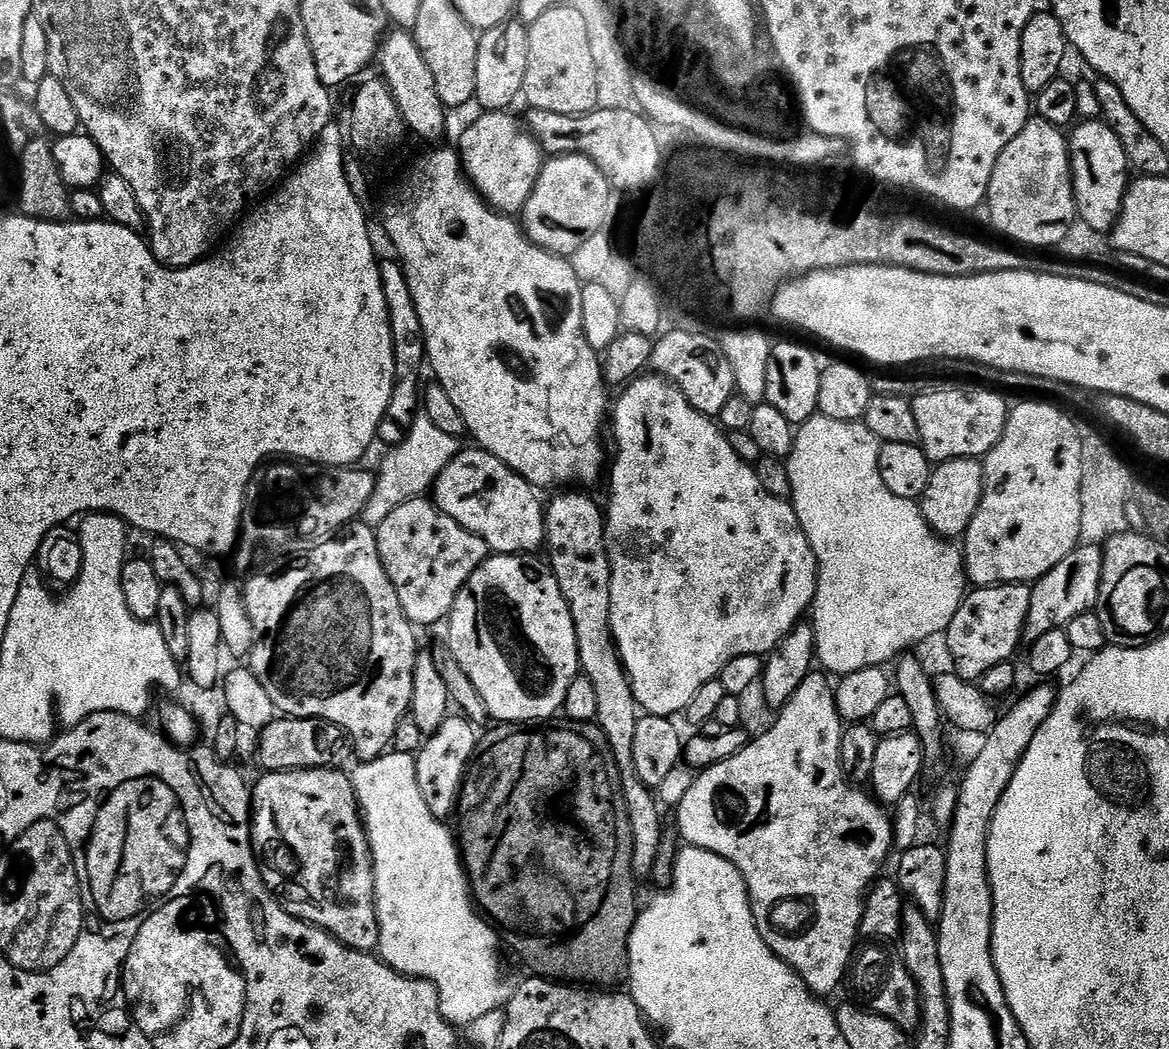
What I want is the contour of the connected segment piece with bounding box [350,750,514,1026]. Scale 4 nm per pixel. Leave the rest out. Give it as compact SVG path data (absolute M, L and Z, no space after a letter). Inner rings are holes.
M389 750L376 760L365 760L357 763L357 768L351 769L350 772L352 784L356 788L356 802L360 806L364 827L368 834L368 845L372 848L376 917L380 927L378 956L385 964L389 964L391 968L404 976L416 976L420 980L428 980L438 990L438 1002L445 1020L453 1026L467 1026L477 1021L484 1014L503 1009L511 998L514 988L511 983L508 985L506 981L500 980L500 948L502 949L502 944L498 939L497 929L474 907L474 897L470 891L466 869L462 863L462 853L458 847L457 837L454 835L453 829L451 832L447 828L449 825L445 821L438 819L434 814L430 814L430 806L426 806L426 798L422 798L422 790L418 790L418 770L416 769L415 755L411 751L409 753L396 751Z

